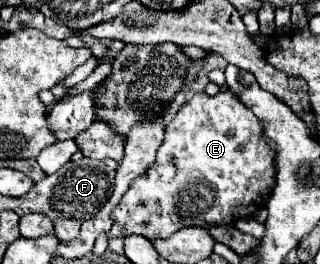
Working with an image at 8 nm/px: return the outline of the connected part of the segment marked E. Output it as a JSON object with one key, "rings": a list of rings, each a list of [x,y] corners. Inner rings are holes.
{"rings":[[[222,89],[214,97],[196,93],[180,107],[172,123],[166,127],[166,135],[158,147],[154,165],[142,177],[136,177],[130,189],[122,195],[120,203],[114,207],[114,225],[110,233],[106,233],[106,239],[142,235],[148,241],[156,241],[168,239],[172,233],[184,227],[206,229],[216,225],[234,225],[238,219],[254,217],[256,211],[266,207],[266,201],[276,185],[274,161],[274,147],[268,145],[260,121],[228,89]]]}

